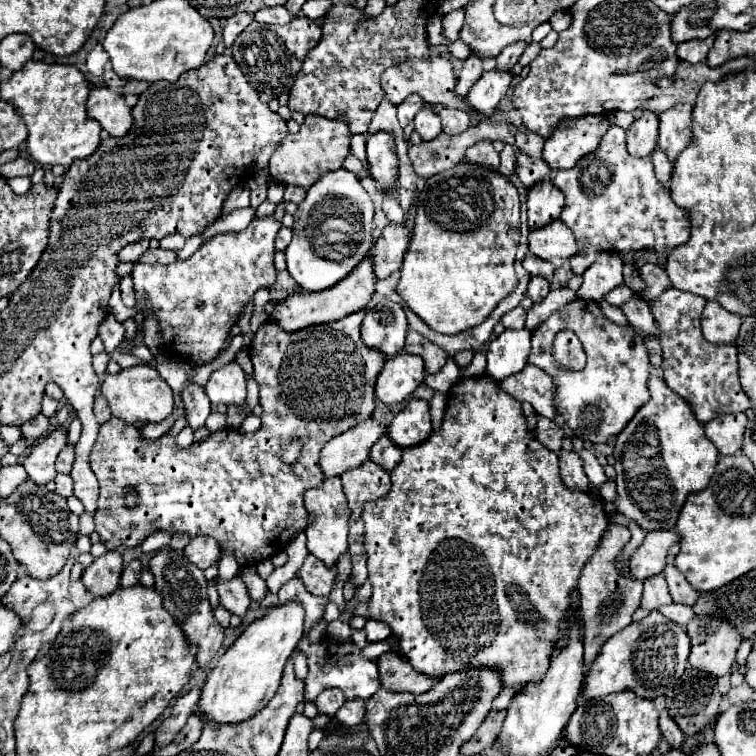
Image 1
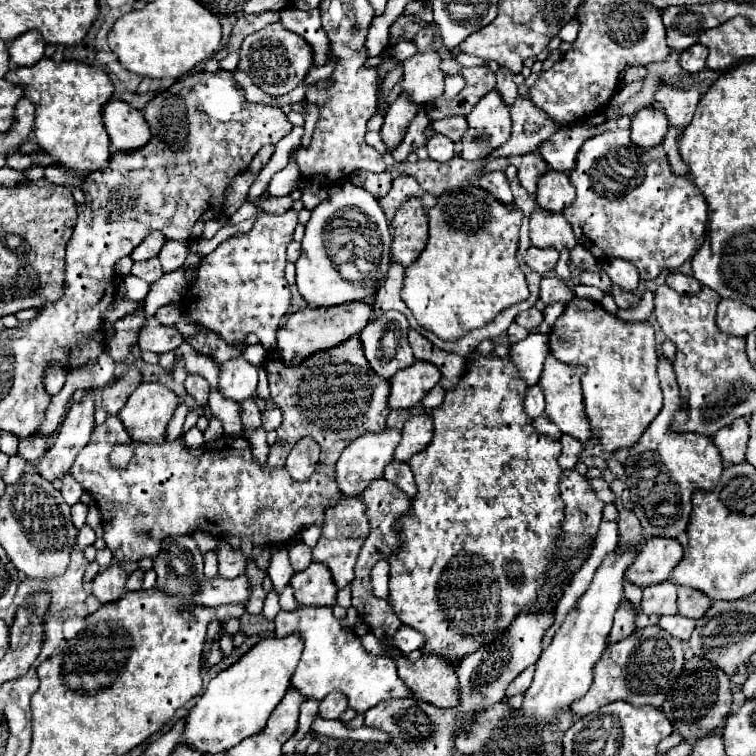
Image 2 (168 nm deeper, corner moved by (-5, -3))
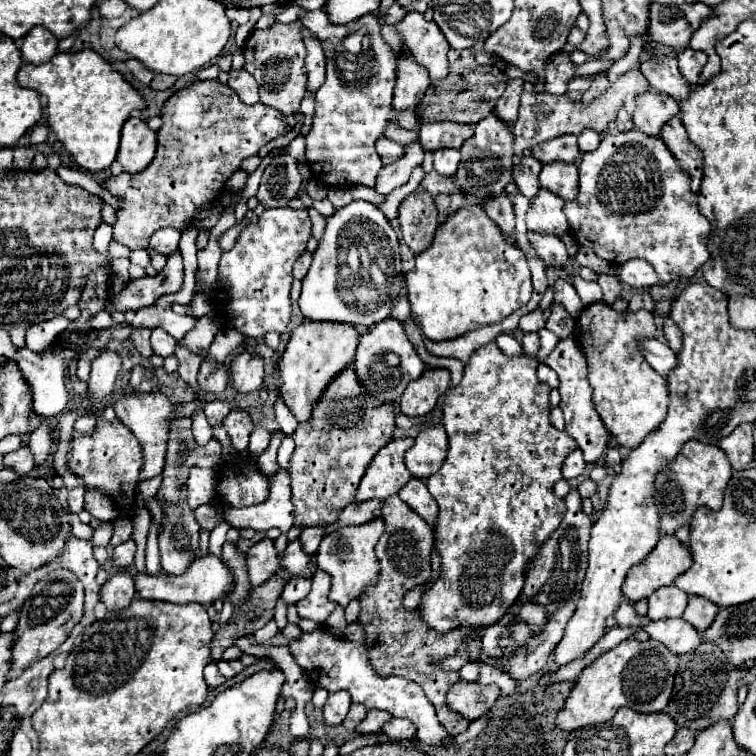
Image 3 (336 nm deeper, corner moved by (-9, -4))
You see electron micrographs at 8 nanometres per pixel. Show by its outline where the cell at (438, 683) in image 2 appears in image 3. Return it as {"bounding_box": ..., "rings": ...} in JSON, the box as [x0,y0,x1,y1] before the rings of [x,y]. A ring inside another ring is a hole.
{"bounding_box":[447,681,499,721],"rings":[[[459,681],[453,683],[447,691],[447,707],[461,713],[465,719],[475,721],[481,717],[499,697],[499,687],[495,683],[481,685],[481,683],[467,683]]]}

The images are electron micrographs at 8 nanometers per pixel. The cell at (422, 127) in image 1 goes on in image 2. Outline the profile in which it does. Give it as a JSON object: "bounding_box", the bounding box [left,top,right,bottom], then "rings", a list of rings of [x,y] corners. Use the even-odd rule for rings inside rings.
{"bounding_box":[427,134,455,164],"rings":[[[433,134],[429,138],[427,150],[429,150],[429,158],[441,164],[449,162],[455,156],[455,144],[449,138],[443,138],[441,134]]]}

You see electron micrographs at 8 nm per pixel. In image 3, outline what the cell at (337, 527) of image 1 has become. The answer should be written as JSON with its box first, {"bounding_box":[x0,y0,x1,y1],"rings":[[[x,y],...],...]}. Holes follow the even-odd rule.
{"bounding_box":[317,517,385,607],"rings":[[[377,517],[377,519],[367,521],[367,523],[363,523],[363,525],[339,527],[339,529],[335,529],[327,539],[321,539],[321,545],[319,545],[319,549],[317,549],[317,567],[323,569],[323,571],[327,571],[327,573],[333,577],[329,599],[333,599],[335,603],[339,603],[339,605],[345,607],[351,599],[357,599],[365,587],[369,587],[369,585],[375,583],[375,577],[377,577],[377,573],[379,573],[379,561],[377,561],[377,555],[375,555],[373,549],[375,549],[375,543],[379,541],[381,533],[385,531],[383,527],[385,527],[385,525],[383,525],[383,519]]]}

